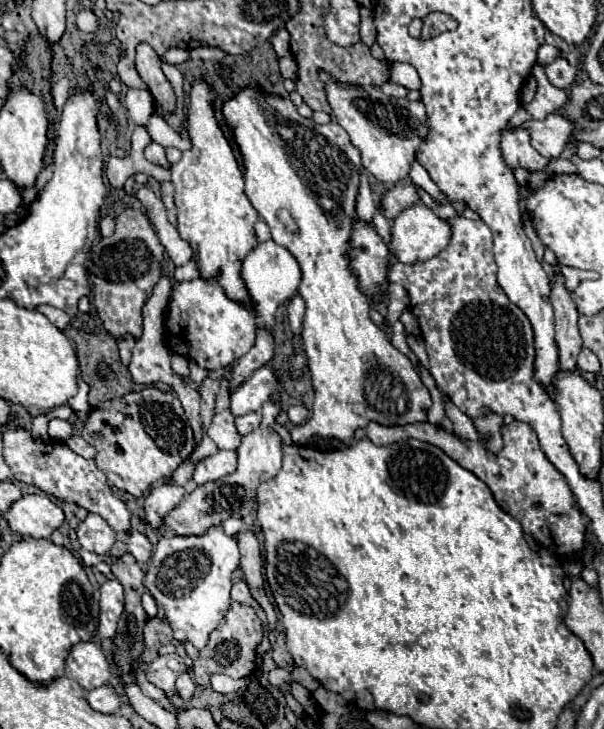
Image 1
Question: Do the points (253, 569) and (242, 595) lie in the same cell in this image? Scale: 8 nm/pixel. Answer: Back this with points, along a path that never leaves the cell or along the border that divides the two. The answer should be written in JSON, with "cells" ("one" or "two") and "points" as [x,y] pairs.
{"cells":"two","points":[[244,580],[249,586],[253,599],[265,611],[266,623]]}

